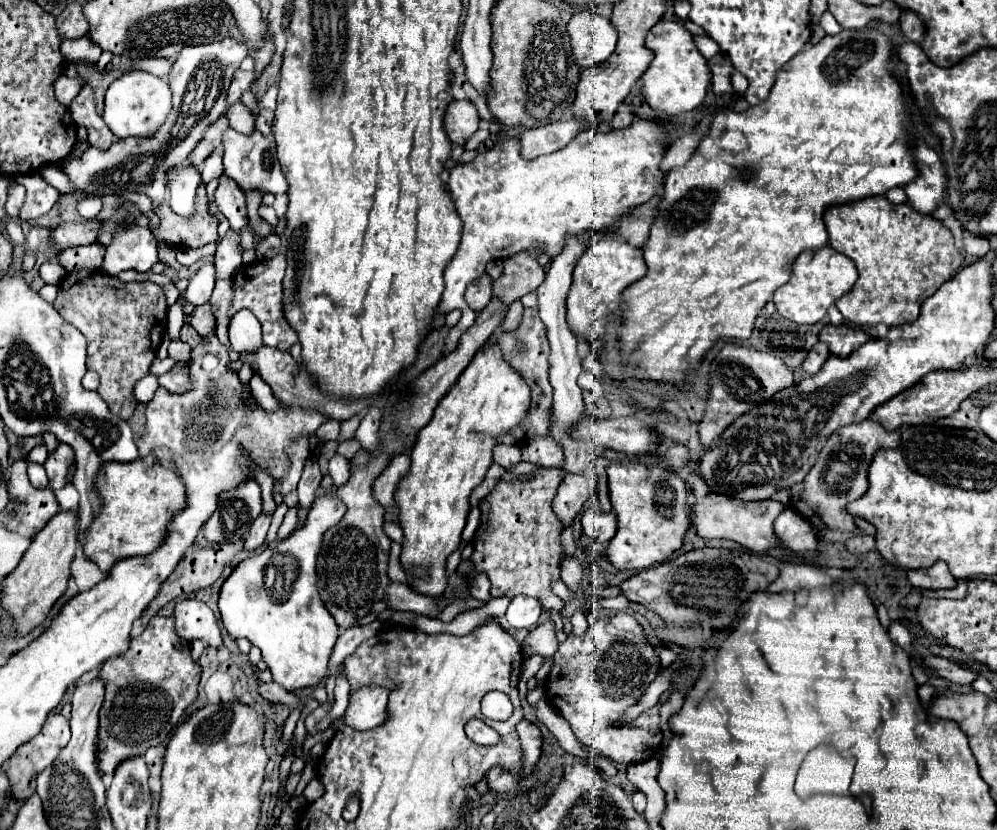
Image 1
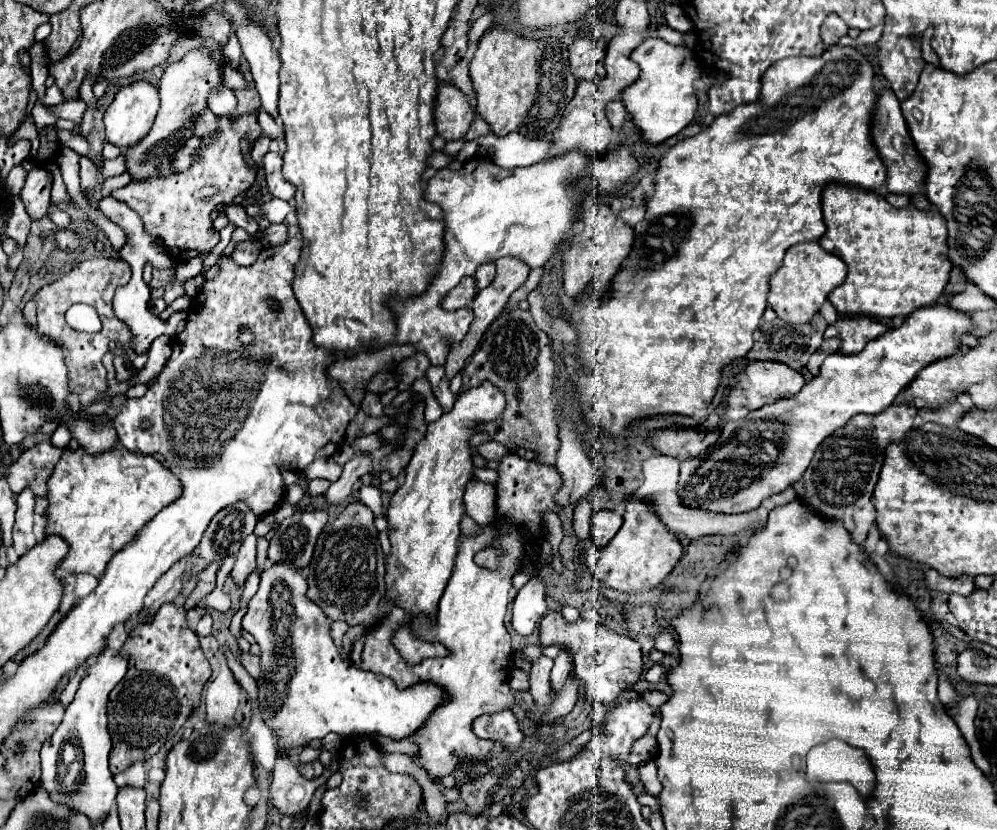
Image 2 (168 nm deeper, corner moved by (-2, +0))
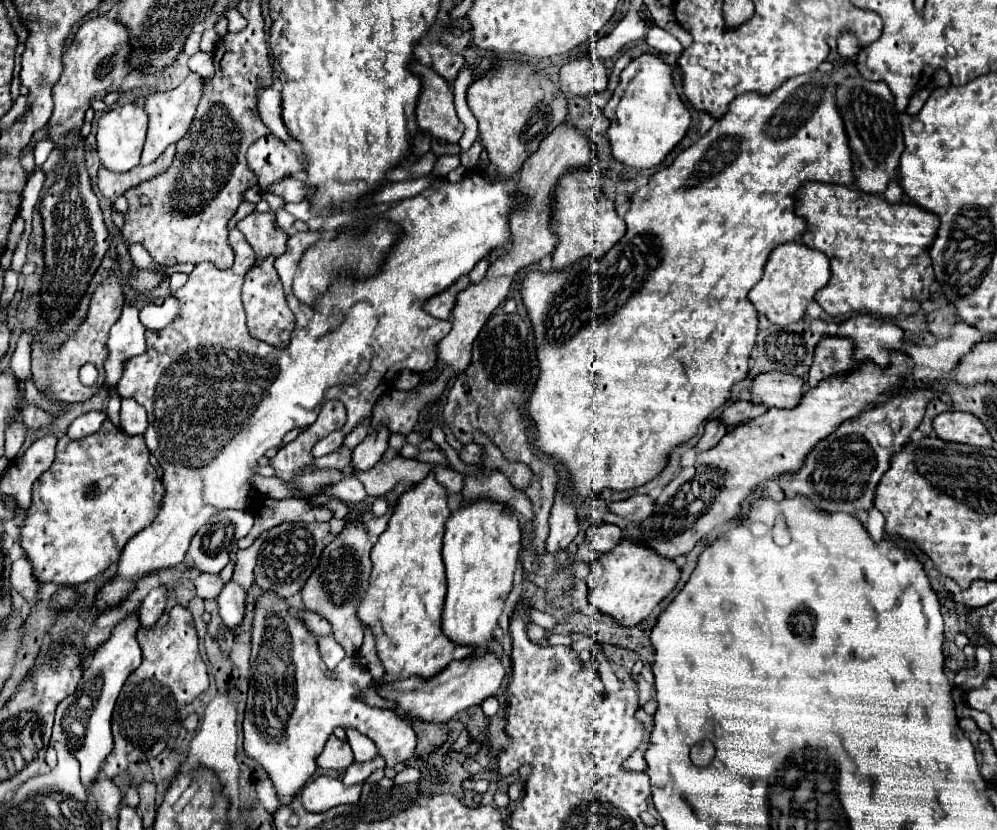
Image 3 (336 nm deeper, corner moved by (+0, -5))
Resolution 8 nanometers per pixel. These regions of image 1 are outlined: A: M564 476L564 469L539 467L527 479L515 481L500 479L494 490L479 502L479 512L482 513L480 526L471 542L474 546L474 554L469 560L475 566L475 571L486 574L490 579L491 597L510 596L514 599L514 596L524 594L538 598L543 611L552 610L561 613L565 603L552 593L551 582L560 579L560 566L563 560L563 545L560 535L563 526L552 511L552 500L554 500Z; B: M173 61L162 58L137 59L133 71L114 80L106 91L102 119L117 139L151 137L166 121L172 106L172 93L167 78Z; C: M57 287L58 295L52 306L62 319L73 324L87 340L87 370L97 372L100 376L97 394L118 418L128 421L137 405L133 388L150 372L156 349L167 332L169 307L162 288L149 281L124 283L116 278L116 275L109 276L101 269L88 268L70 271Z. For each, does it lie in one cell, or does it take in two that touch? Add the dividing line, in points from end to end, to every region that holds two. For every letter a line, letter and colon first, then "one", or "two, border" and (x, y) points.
A: one
B: two, border (134, 70), (149, 71), (166, 81)
C: one

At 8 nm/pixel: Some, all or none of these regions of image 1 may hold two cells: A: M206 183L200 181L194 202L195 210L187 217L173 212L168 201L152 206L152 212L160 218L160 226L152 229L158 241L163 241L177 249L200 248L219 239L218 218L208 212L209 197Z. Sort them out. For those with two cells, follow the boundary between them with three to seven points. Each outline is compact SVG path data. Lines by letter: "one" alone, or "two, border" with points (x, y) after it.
A: one

